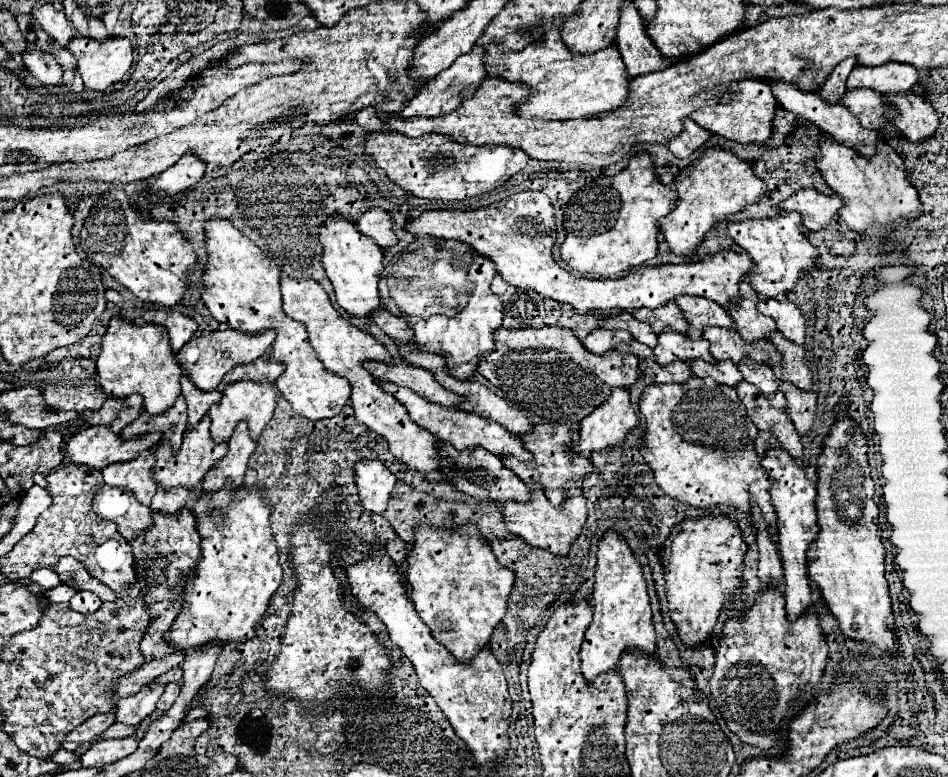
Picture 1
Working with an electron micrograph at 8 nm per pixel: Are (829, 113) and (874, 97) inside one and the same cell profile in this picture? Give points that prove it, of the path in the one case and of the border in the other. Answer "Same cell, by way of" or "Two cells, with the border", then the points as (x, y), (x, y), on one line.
Two cells, with the border (838, 102), (840, 104), (843, 104), (852, 114), (854, 114), (854, 116), (858, 119), (860, 126), (863, 126), (867, 129), (874, 129), (878, 132)

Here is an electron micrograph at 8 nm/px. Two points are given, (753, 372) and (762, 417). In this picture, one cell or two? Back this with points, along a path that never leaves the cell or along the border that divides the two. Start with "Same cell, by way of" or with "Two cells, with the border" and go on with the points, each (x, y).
Two cells, with the border (743, 379), (757, 386), (757, 389), (761, 390), (761, 393), (764, 394), (775, 409), (786, 411)

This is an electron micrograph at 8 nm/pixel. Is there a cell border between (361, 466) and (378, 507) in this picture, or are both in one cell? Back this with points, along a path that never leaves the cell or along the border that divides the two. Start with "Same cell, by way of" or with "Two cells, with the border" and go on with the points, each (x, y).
Same cell, by way of (373, 486), (380, 493)

